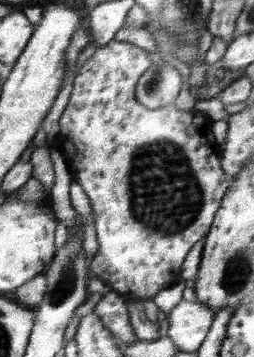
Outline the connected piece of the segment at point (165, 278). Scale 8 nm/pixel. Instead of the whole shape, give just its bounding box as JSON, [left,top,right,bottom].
[60,41,229,300]

